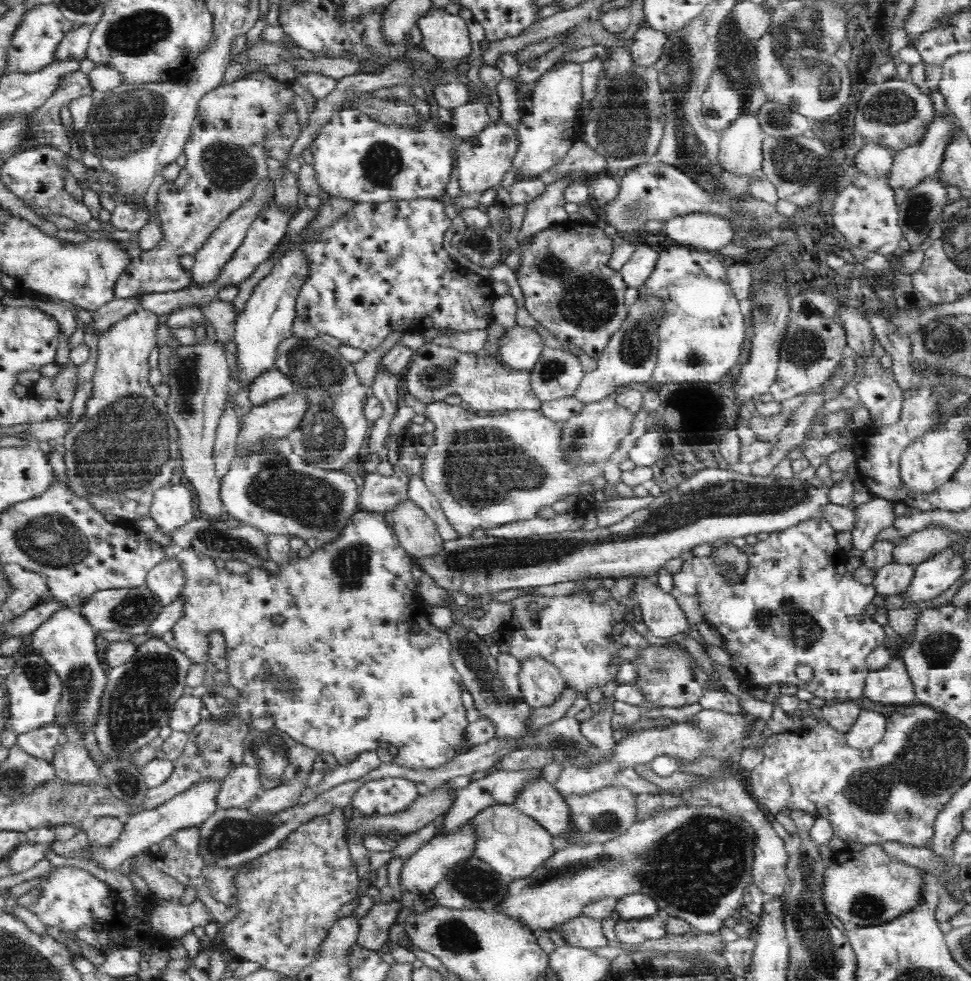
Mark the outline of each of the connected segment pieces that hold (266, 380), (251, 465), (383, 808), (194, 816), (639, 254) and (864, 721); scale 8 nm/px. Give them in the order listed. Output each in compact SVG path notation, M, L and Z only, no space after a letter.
M271 369L254 380L249 388L249 400L257 407L294 390L294 381L278 369Z
M264 436L261 440L265 441L259 448L252 448L244 455L236 456L228 474L222 478L220 497L226 505L225 514L232 514L241 523L248 522L264 534L317 540L319 547L340 539L352 516L365 506L365 502L360 502L358 498L365 498L366 495L360 495L354 478L342 470L329 471L308 464L292 450L292 442L287 437L268 440L268 436Z
M400 776L366 780L354 792L350 807L364 817L389 816L403 812L416 801L417 783Z
M200 780L162 806L126 817L125 830L113 844L109 847L90 846L82 851L82 858L94 862L97 867L103 870L114 870L119 868L128 858L133 858L142 853L147 854L151 846L160 846L170 834L176 833L182 828L201 827L201 824L207 822L219 809L218 796L222 791L222 786L223 782L220 780Z
M647 243L638 245L630 260L621 268L622 276L628 288L640 288L646 283L656 268L658 252L659 247L657 246Z
M862 709L854 726L846 733L846 743L866 752L885 734L888 717L874 710Z

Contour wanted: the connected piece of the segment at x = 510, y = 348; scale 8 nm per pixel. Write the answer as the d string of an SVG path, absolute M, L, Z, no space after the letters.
M520 326L514 328L500 345L501 350L494 356L517 370L533 370L546 349L544 338L536 330Z

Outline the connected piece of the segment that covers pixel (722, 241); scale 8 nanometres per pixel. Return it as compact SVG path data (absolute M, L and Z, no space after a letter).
M704 212L668 219L665 221L664 233L668 242L712 253L726 246L734 236L730 220Z

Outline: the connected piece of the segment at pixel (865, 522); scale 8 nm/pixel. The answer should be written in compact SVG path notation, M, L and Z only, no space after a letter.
M875 497L856 508L856 528L853 532L853 548L866 552L874 546L875 536L887 526L892 526L899 507L890 500Z

